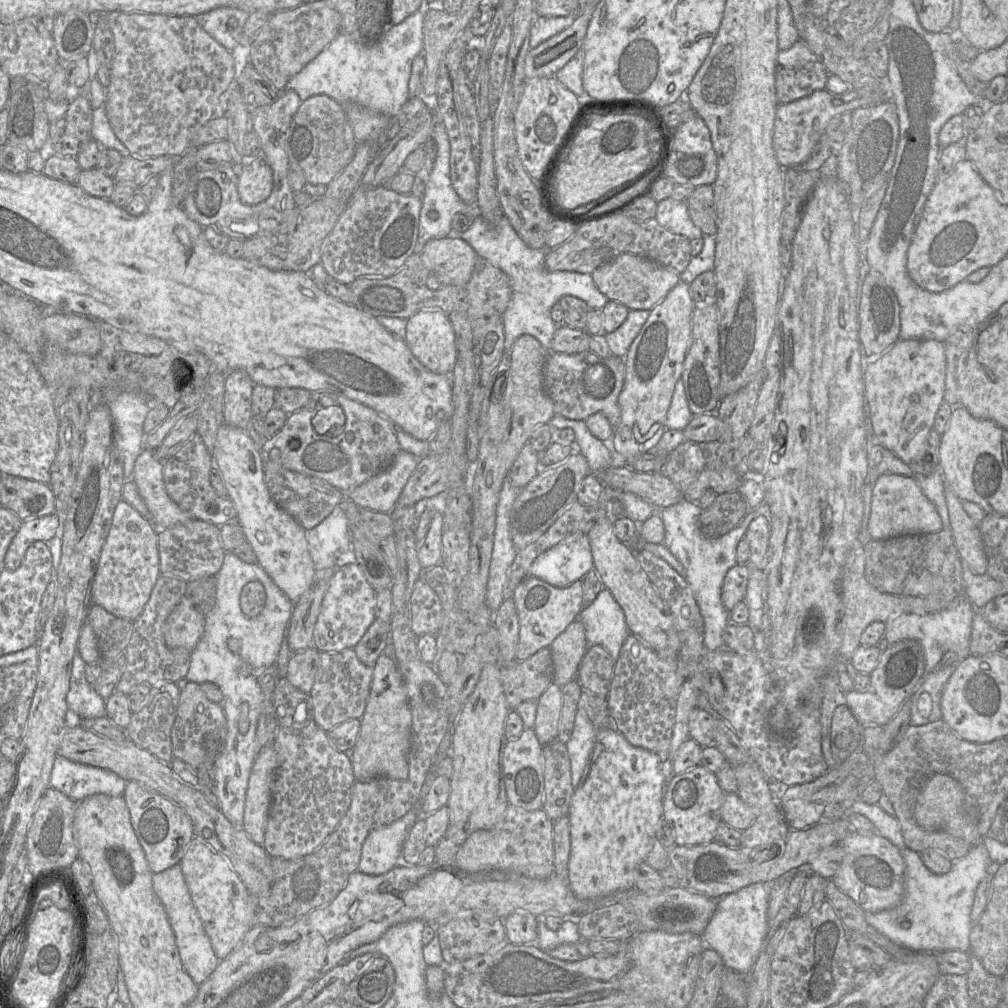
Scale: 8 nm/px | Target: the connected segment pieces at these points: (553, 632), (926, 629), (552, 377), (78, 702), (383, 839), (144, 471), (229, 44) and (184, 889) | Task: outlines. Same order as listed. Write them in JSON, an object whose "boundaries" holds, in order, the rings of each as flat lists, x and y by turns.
{"boundaries":[[[527,577,514,591,519,622,519,642,516,660,524,661,544,648,550,648,553,641,578,619,583,609,583,583,576,581,565,588,555,588,535,577]],[[961,596,951,603,946,609,928,615,899,614,885,622,884,637,889,645,900,640,915,640,923,650,925,659,925,674,937,669,937,664,944,654,955,652,959,660,971,655,969,644,972,630,972,621,977,609,965,597]],[[592,351,577,354,550,353,543,370,543,386,553,403,555,415,585,421,595,413,604,414,613,430,621,423,618,397,625,380,624,358,604,358]],[[76,650,67,694,68,708,82,719,102,717,106,715,106,699,100,696,94,686,86,679,86,662]],[[420,804,393,823,373,830,362,845,357,871,377,876,402,863,403,844,419,817]],[[144,448,135,461,133,472,133,481,156,528,168,528,194,519,168,496,163,479,163,465,155,457,154,450]],[[223,6,194,16,199,25,229,51,240,44,243,28,250,13]],[[176,864,162,872,154,873,152,884,153,890,163,905,174,932,182,965,187,974,199,985,211,975,220,960,212,949,210,939,192,901,181,865]]]}

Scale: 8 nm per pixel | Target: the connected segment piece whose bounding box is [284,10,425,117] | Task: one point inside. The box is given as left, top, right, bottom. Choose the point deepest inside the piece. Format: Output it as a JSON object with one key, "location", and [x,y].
{"location":[376,77]}

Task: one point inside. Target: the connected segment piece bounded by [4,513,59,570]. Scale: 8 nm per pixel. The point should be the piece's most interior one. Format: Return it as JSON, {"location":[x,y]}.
{"location":[44,528]}

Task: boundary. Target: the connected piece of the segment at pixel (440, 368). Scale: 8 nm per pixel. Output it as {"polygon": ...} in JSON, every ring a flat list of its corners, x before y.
{"polygon":[[422,309,407,319,404,339,415,358,435,374,450,375,458,358,455,332,445,312,440,309]]}

